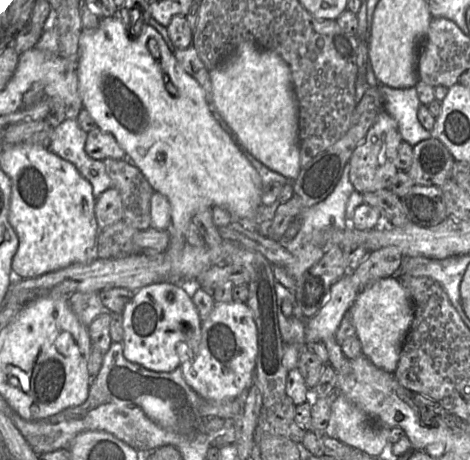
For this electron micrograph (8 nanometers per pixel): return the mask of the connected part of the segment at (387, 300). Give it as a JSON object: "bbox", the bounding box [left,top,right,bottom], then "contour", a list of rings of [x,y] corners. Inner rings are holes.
{"bbox":[348,275,414,373],"contour":[[[397,275],[379,279],[359,290],[348,313],[361,343],[362,354],[376,367],[393,373],[414,318],[414,303],[410,292],[399,281]]]}

